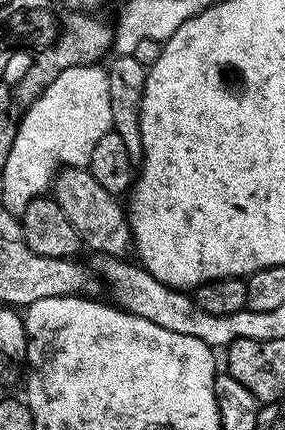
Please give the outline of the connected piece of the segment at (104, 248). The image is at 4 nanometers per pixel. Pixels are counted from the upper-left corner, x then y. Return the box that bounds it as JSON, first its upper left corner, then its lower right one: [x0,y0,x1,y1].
[53,167,132,258]

